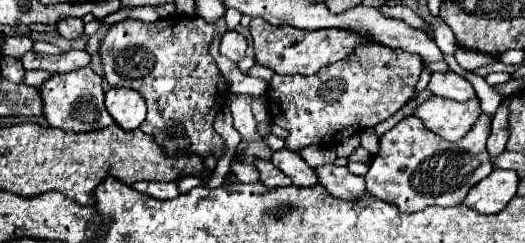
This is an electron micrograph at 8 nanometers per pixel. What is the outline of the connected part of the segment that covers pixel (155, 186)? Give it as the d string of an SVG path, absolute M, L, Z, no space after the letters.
M139 181L131 185L139 193L151 195L155 199L175 199L179 195L175 183L163 183L163 181Z

